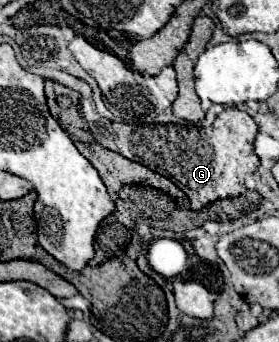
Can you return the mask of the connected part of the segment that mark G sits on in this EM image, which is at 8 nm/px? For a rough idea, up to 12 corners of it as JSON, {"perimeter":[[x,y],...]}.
{"perimeter":[[27,69],[81,93],[105,149],[175,181],[195,211],[245,193],[259,127],[225,107],[195,125],[125,125],[97,113],[91,87]]}

